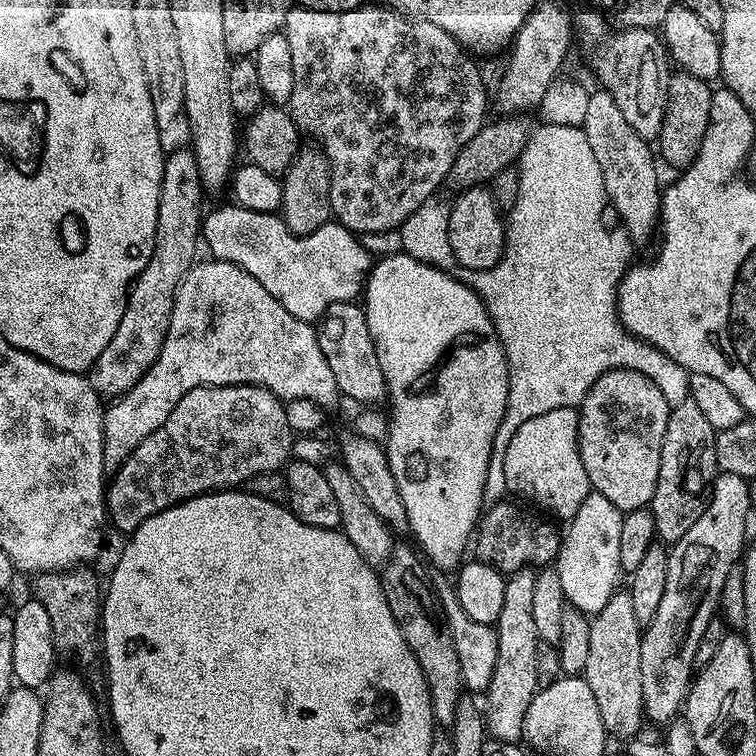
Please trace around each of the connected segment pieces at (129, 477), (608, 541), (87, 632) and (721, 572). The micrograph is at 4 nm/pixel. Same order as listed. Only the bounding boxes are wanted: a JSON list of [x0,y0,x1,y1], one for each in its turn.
[[106,384,294,534],[554,491,624,618],[32,566,102,664],[640,472,753,725]]

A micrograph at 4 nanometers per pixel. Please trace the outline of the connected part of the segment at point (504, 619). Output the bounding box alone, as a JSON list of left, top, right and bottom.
[482,566,538,744]

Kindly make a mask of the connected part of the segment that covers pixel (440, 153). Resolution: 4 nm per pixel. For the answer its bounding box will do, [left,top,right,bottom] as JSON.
[282,3,490,234]

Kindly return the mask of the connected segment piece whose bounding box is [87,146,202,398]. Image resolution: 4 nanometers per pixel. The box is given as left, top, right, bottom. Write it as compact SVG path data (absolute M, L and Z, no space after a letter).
M184 146L177 152L169 151L162 170L152 257L128 289L126 310L122 314L122 322L118 322L118 330L114 330L114 338L110 338L110 346L98 354L87 373L88 380L102 398L125 396L158 358L170 326L176 288L198 260L196 242L198 244L201 239L202 221L200 192L202 185L198 162L191 147Z

